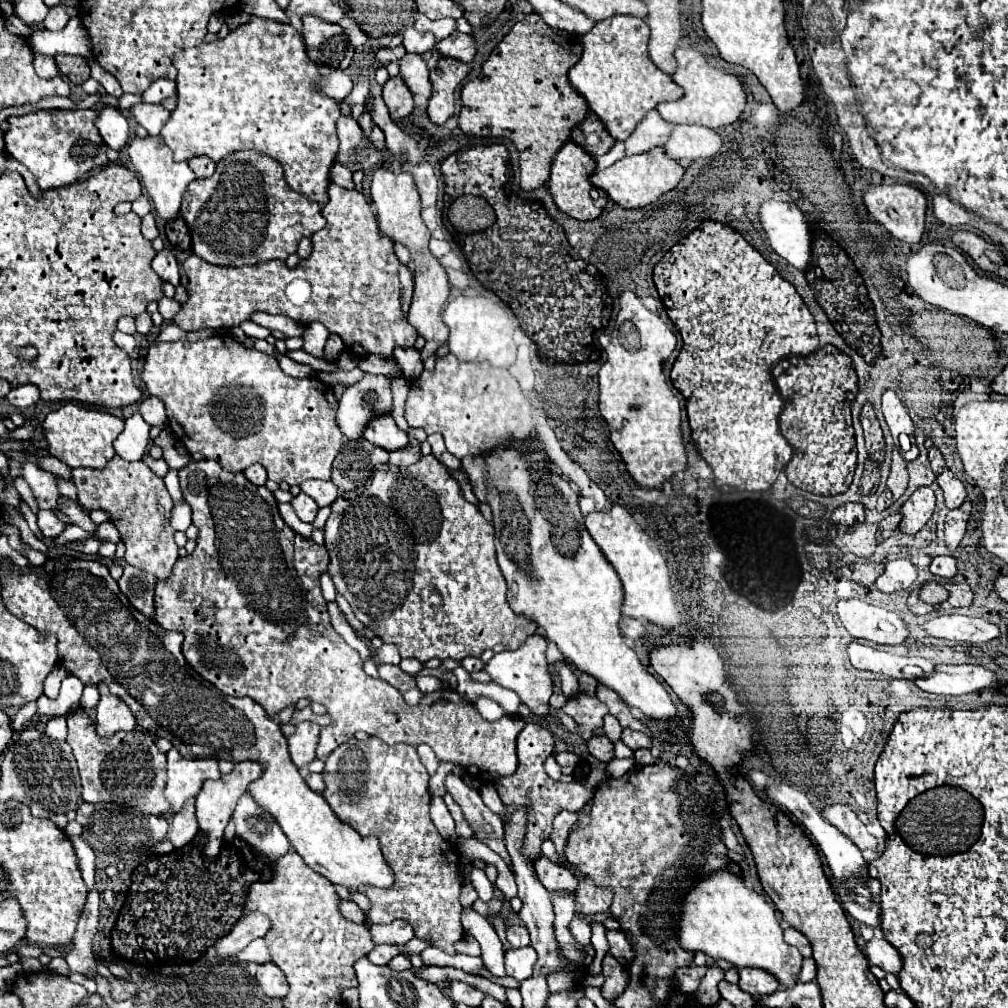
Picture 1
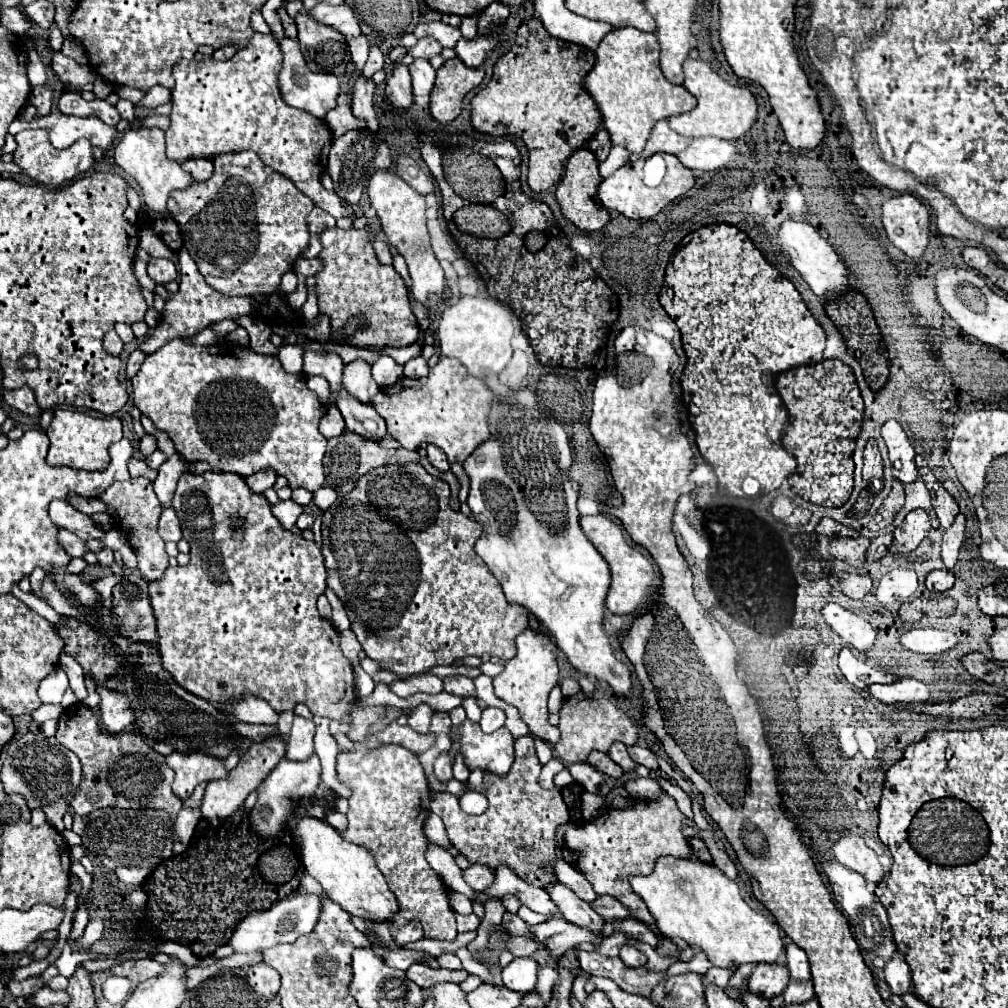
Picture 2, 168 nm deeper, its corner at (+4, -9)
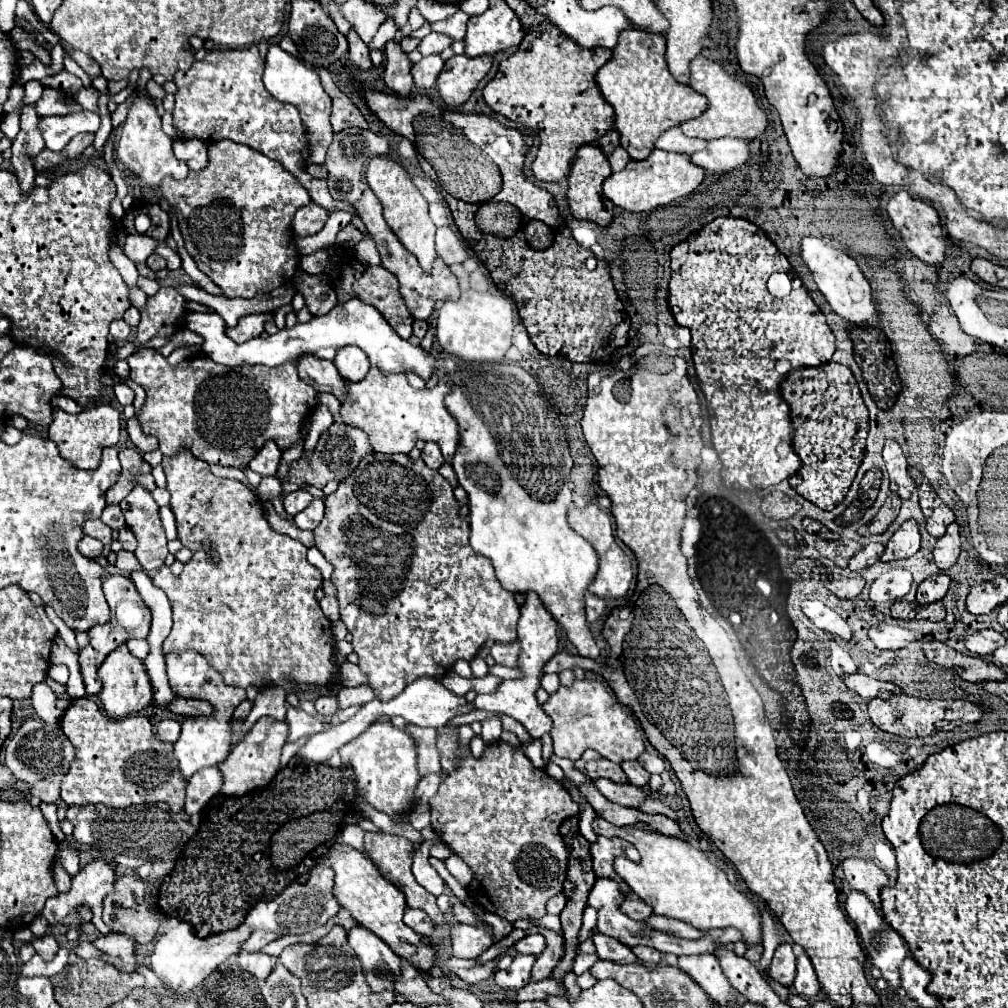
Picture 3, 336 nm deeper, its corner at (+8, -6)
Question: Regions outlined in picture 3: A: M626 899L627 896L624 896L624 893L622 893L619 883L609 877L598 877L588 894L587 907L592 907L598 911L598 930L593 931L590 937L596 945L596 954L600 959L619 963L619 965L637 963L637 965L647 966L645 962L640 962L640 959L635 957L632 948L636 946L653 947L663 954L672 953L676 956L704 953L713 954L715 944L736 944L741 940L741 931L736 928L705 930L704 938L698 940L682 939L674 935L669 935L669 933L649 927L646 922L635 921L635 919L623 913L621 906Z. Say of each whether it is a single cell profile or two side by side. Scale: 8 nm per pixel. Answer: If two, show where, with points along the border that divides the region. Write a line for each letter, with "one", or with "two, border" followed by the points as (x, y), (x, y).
A: two, border (597, 930), (614, 938), (631, 948)

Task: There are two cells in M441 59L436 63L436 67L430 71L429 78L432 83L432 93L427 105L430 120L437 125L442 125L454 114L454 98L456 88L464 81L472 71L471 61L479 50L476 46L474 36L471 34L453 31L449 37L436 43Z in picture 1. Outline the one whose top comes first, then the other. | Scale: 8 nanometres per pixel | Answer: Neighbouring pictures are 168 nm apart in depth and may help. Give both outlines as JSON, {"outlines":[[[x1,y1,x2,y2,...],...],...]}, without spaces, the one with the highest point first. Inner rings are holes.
{"outlines":[[[453,31,449,37,436,43,441,57,459,59,461,62,471,63,479,50,474,36,471,34]],[[441,57,436,67,430,71,432,93,427,105,430,120,442,125,454,114,454,98,456,88,472,71,471,63,461,62,459,59]]]}

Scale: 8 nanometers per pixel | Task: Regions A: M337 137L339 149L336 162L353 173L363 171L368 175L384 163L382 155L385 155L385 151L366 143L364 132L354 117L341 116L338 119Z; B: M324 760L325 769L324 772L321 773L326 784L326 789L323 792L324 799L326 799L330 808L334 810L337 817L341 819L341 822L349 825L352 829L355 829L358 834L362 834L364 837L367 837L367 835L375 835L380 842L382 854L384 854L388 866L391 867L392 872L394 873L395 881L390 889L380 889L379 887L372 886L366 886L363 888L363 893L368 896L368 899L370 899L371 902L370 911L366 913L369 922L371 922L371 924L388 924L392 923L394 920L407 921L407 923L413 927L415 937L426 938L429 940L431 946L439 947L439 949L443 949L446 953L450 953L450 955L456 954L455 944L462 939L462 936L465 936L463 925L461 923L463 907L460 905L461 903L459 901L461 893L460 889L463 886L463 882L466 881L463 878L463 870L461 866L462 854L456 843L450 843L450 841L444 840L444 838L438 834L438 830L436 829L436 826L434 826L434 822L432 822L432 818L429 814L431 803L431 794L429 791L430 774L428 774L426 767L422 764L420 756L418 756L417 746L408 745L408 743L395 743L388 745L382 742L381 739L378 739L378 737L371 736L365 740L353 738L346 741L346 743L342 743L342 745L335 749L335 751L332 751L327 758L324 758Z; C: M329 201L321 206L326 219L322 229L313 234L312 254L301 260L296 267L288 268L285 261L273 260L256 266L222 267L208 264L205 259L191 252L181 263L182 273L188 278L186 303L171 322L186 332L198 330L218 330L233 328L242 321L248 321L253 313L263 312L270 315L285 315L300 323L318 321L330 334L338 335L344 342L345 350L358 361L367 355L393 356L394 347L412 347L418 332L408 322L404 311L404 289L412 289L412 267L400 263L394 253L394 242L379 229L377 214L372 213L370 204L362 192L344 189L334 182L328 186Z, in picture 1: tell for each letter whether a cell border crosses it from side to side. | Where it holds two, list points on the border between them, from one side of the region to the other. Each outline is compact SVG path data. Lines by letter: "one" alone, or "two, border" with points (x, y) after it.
A: one
B: one
C: one

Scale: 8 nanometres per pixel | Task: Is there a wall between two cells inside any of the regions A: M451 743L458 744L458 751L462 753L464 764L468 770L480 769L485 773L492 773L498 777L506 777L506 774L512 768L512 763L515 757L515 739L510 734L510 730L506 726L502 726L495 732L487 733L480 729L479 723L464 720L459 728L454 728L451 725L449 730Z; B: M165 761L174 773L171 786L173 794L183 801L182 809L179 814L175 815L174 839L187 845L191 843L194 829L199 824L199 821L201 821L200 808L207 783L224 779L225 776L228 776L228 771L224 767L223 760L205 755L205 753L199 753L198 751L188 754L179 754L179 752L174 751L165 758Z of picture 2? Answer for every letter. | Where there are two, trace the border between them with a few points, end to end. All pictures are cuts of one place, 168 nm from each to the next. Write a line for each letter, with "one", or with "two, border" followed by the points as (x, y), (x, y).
A: one
B: two, border (206, 783), (200, 783), (183, 801)

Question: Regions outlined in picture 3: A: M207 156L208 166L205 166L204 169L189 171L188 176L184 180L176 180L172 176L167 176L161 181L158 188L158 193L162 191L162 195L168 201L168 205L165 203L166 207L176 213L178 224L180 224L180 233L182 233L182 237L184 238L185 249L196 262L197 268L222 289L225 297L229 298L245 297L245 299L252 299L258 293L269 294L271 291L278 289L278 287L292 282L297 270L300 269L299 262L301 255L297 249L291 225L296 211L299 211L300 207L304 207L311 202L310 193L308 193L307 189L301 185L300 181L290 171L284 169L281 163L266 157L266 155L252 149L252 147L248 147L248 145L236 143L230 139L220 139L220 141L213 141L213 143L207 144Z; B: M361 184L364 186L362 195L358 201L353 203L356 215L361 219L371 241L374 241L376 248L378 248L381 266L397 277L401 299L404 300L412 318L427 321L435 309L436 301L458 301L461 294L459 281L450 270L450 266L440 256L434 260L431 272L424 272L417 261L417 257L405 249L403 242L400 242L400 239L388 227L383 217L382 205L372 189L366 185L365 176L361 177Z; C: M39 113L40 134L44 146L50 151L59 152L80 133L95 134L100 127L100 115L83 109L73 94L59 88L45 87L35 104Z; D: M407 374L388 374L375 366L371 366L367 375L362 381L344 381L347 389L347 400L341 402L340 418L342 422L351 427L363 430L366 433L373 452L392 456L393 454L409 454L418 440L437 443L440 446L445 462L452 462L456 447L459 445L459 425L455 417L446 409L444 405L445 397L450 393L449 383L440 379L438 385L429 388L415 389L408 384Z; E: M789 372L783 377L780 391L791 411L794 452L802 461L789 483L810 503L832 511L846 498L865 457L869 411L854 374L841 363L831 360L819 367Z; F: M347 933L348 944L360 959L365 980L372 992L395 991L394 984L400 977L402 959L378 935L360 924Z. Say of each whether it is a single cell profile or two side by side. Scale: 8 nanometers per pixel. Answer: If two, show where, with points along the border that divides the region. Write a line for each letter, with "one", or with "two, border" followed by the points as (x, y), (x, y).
A: one
B: one
C: two, border (83, 109), (63, 116), (52, 115), (41, 118)
D: one
E: one
F: one

